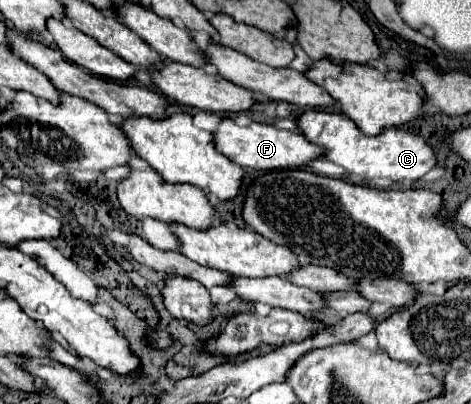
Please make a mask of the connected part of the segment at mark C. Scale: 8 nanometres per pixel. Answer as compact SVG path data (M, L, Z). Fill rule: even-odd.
M309 110L301 114L297 124L307 140L327 150L325 160L343 166L351 176L367 176L369 180L391 178L395 182L415 182L437 166L435 150L421 136L415 136L401 128L387 128L387 132L383 132L381 136L365 136L355 124L351 124L347 116L325 110Z

